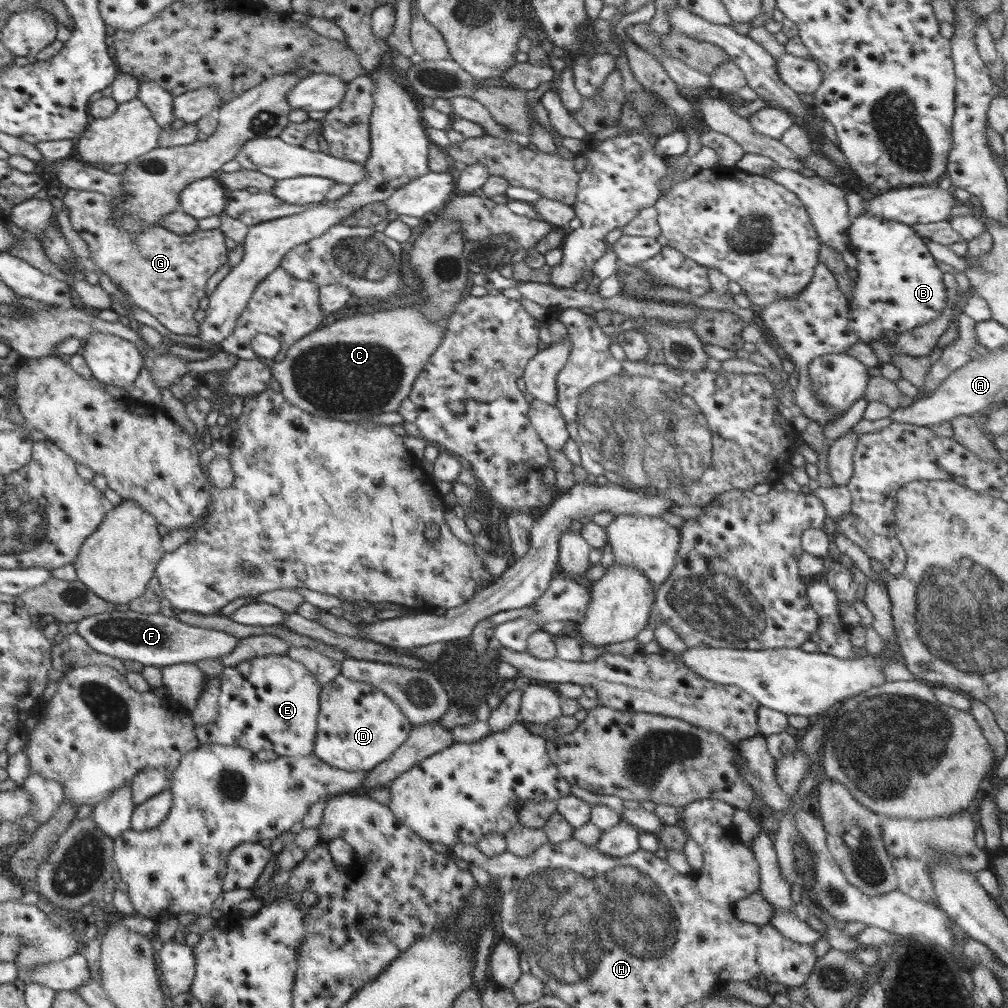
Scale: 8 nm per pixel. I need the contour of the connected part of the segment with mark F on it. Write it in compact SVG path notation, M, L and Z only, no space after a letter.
M132 610L103 612L83 618L77 622L77 633L97 652L121 658L122 661L134 660L135 663L144 664L144 667L168 667L207 659L222 659L233 652L239 640L223 631L188 625L175 616Z

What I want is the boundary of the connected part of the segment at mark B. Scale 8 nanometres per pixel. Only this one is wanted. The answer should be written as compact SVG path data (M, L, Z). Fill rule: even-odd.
M860 215L852 220L849 227L849 251L858 259L858 278L854 292L850 296L849 327L858 340L869 344L870 339L880 340L888 331L898 334L920 324L928 324L942 313L947 306L946 287L942 281L943 273L936 266L934 257L926 247L926 240L918 237L909 225L881 217Z

